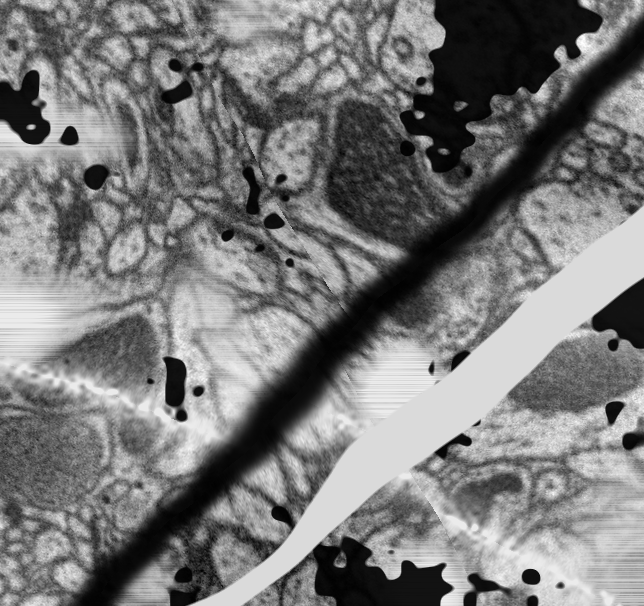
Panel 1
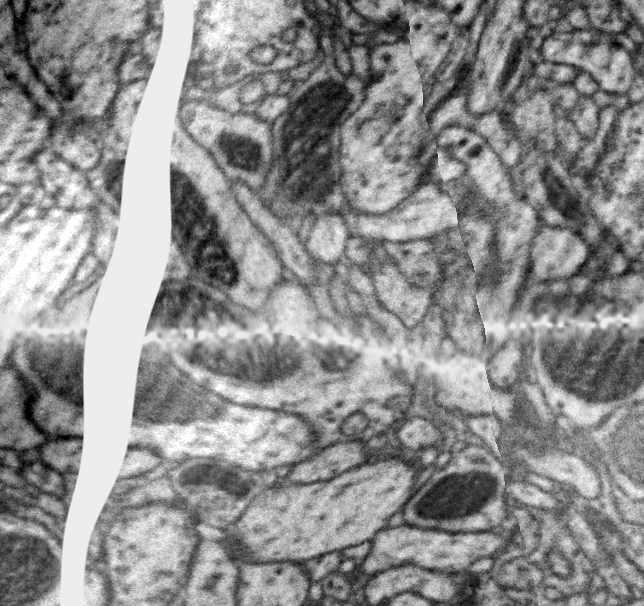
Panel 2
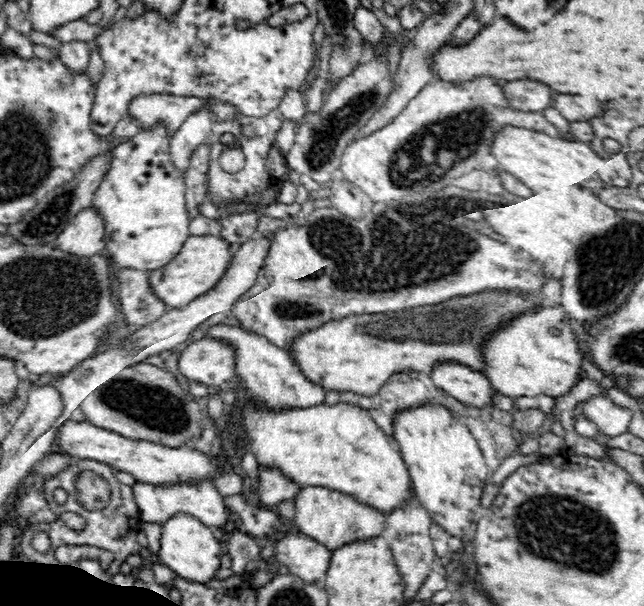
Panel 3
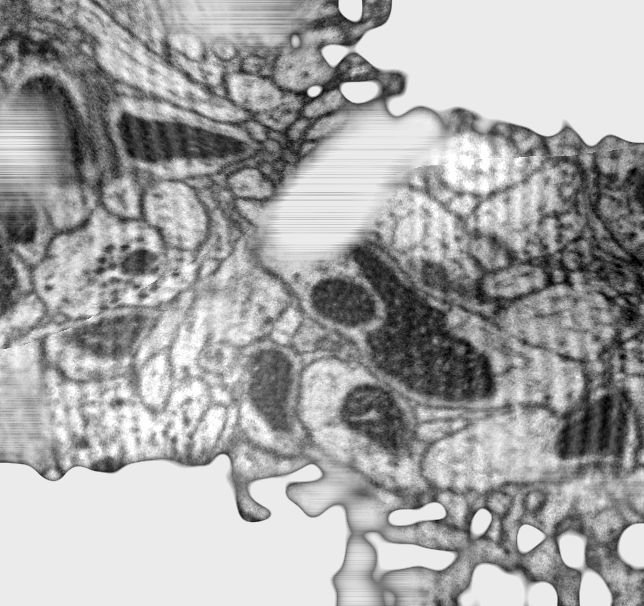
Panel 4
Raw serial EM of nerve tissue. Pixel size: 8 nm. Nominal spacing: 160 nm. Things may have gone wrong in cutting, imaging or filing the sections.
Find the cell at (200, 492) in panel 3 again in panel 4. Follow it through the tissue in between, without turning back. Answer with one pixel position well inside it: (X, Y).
(276, 108)

